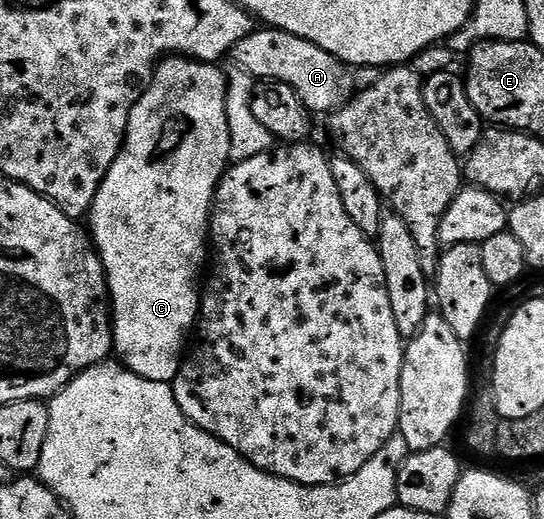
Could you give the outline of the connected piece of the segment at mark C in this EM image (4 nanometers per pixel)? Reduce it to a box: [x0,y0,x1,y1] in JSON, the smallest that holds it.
[87,57,231,384]

